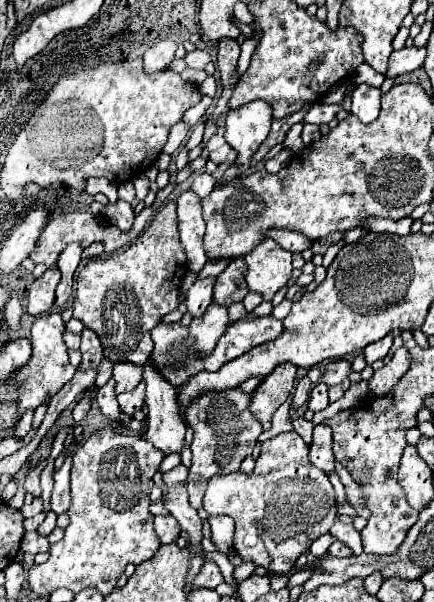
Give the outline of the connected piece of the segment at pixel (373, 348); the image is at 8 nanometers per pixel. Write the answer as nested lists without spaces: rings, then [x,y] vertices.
[[[386,335],[384,339],[380,339],[380,341],[374,341],[374,343],[370,343],[370,345],[366,345],[364,347],[364,359],[366,359],[366,363],[368,365],[372,365],[374,361],[378,361],[378,359],[384,359],[386,357],[386,353],[388,353],[388,349],[390,349],[390,345],[392,345],[392,335]]]

